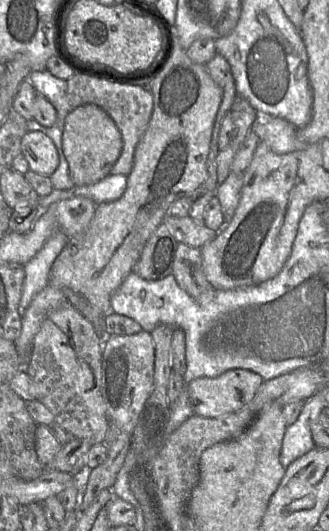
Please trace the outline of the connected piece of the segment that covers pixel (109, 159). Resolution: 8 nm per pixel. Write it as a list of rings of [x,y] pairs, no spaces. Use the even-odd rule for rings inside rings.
[[[95,104],[81,105],[68,113],[62,135],[63,154],[76,187],[99,182],[110,174],[122,151],[121,133],[113,119]]]

